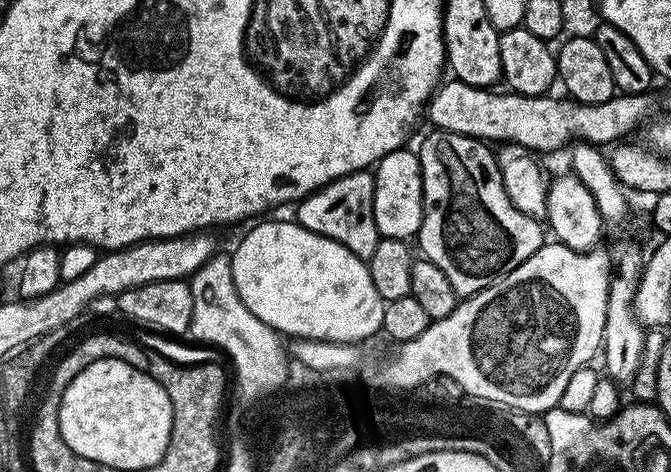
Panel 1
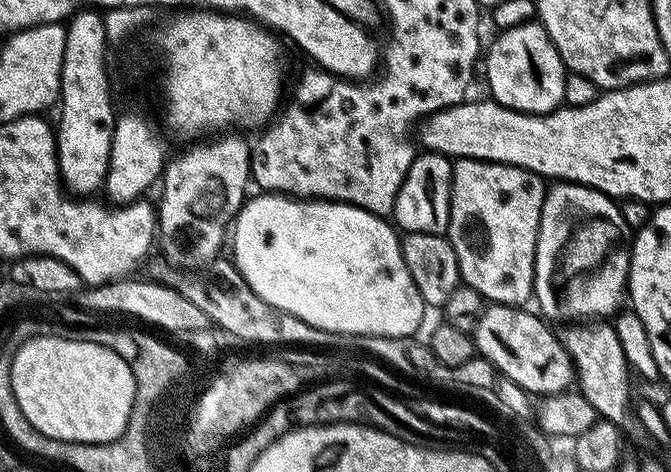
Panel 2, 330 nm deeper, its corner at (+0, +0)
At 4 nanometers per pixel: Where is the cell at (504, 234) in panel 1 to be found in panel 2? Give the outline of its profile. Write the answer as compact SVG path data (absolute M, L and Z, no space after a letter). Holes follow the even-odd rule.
M463 158L453 163L446 235L458 258L461 281L478 290L485 301L524 306L533 299L536 239L545 191L545 181L525 168Z

